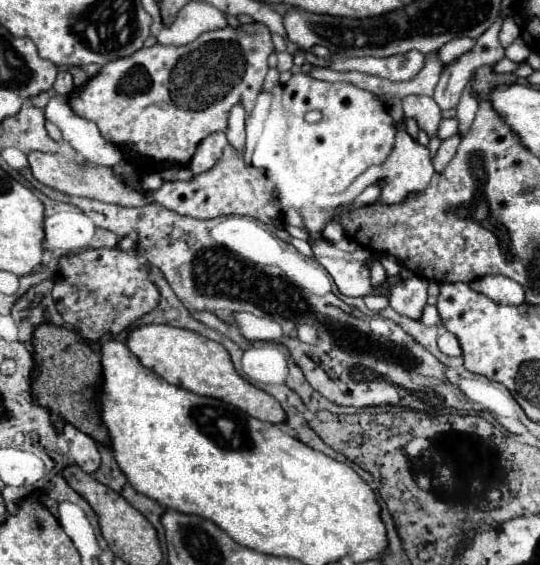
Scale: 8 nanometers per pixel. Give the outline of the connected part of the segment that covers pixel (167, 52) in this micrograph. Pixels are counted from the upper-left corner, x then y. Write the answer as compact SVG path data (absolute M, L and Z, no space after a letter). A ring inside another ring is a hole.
M261 22L241 24L237 28L225 26L221 30L209 30L185 46L155 44L151 48L137 50L129 58L107 62L99 76L93 76L85 88L71 92L71 108L75 114L93 120L99 126L103 138L117 146L133 144L137 154L153 162L175 160L179 164L187 164L203 138L227 128L231 106L243 104L245 110L251 112L263 86L263 78L269 72L267 58L271 52L275 52L271 32Z

